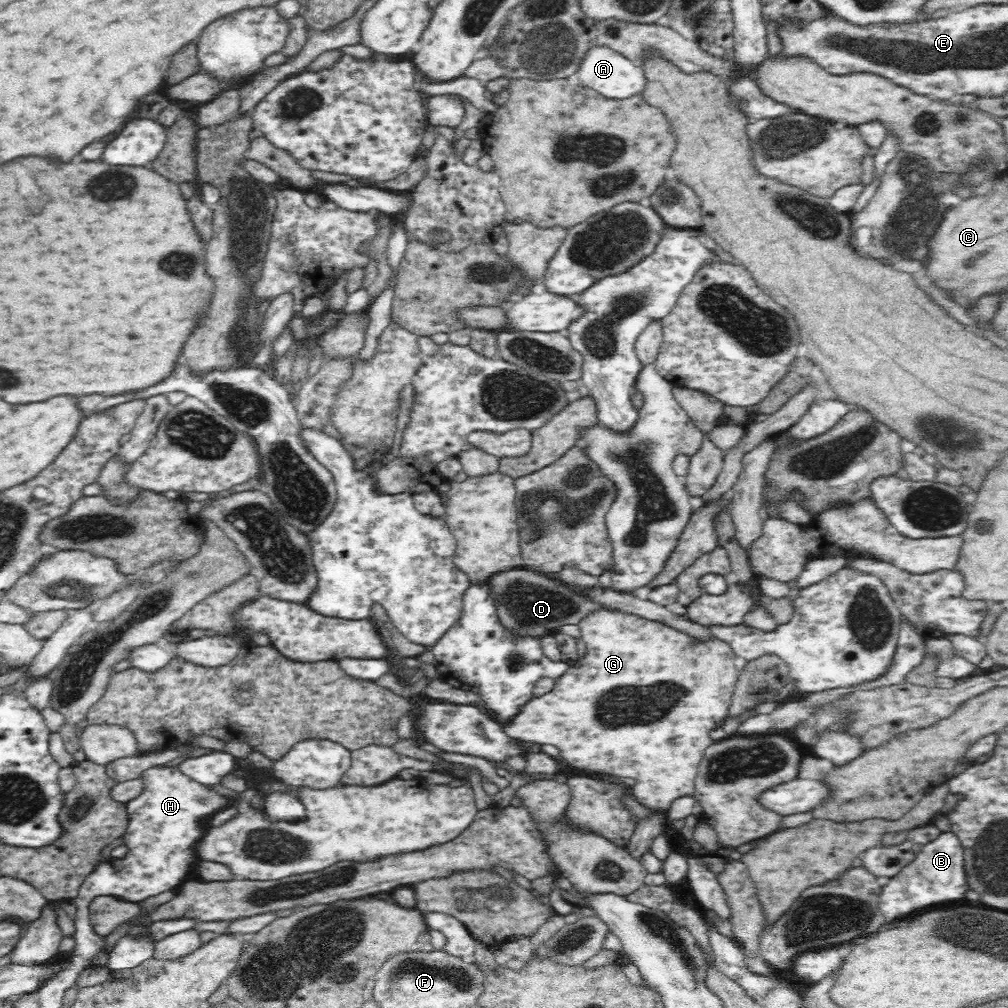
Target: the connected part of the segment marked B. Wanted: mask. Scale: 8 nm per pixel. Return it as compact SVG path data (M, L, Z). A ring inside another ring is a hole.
M950 831L943 832L934 840L928 841L916 858L902 867L896 876L883 880L879 896L879 908L886 920L894 920L904 914L912 914L920 908L936 906L942 902L965 897L965 870L961 842Z

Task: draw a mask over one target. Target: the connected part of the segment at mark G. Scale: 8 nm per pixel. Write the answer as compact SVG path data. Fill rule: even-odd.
M600 607L592 609L586 616L577 622L580 628L580 638L584 640L587 651L578 659L579 663L570 663L568 670L560 679L556 680L553 689L523 704L520 712L515 717L506 721L504 732L512 738L524 740L524 742L536 742L536 744L552 744L560 749L562 756L568 764L575 768L588 770L588 772L600 772L612 774L622 778L634 778L635 785L633 795L640 804L643 804L652 811L668 812L670 804L680 798L680 796L695 796L694 778L698 772L698 764L704 751L713 743L709 732L722 724L726 716L731 696L738 680L739 670L736 668L736 656L733 648L723 640L716 637L698 639L698 637L688 635L687 632L672 627L672 625L648 620L641 616L626 614L617 610Z

